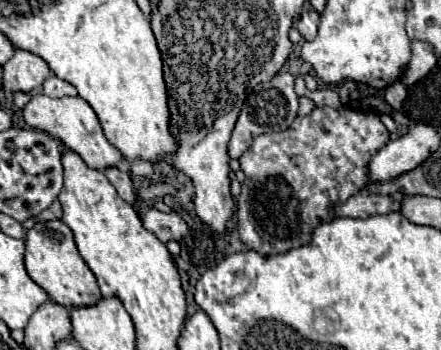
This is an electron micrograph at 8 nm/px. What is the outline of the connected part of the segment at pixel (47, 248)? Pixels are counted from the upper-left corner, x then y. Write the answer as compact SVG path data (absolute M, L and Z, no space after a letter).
M61 220L37 222L27 230L27 250L25 250L25 268L31 280L35 280L57 304L61 306L89 306L101 298L95 274L79 256L79 250L73 240L73 232Z

